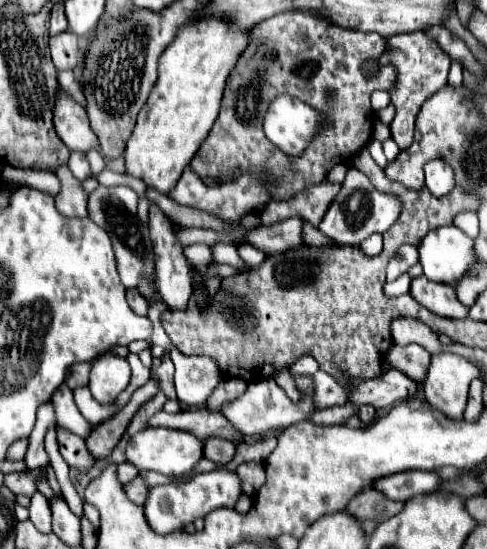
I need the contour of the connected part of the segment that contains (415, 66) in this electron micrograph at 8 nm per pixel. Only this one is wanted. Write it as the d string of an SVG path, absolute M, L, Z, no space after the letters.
M423 32L417 34L395 34L393 38L387 38L387 50L381 56L383 64L391 64L397 70L397 82L389 90L391 102L397 108L397 114L391 122L391 138L399 144L401 150L405 150L413 142L413 124L415 116L433 92L441 90L447 84L447 74L449 74L449 64L451 60L437 48L437 44L427 38Z

